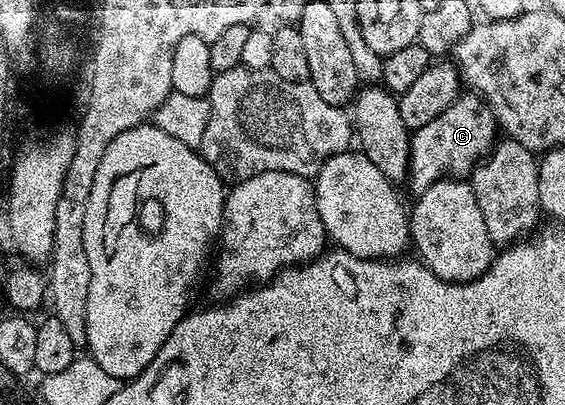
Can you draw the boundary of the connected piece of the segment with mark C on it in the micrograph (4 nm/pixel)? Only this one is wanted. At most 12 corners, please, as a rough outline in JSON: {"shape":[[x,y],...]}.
{"shape":[[464,92],[411,131],[406,186],[419,196],[471,175],[497,141],[494,112]]}

